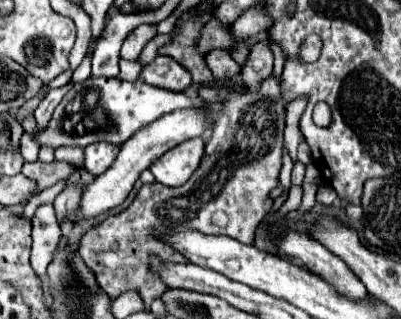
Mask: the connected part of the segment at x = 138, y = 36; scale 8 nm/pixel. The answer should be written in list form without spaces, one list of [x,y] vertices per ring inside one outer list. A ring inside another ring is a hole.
[[[142,24],[138,26],[122,44],[122,58],[138,60],[142,48],[156,36],[156,24]]]

